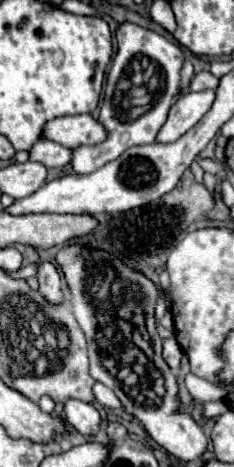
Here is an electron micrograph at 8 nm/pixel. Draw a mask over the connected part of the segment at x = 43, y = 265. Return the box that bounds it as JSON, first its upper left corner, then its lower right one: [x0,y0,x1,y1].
[36,262,64,304]

